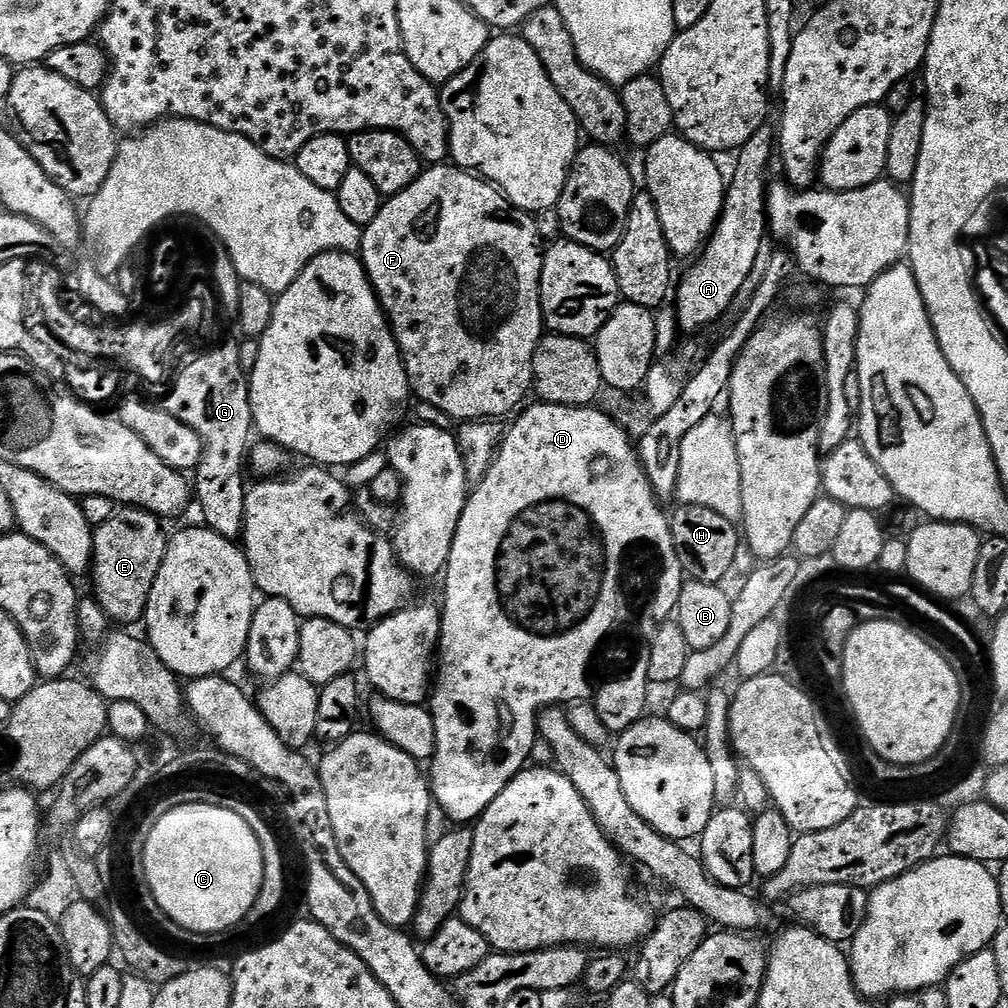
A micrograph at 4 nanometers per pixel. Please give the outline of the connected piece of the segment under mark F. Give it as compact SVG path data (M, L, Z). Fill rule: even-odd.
M447 163L428 166L413 184L406 186L406 190L387 197L381 203L378 218L374 218L374 222L362 230L358 255L364 261L368 281L376 291L384 315L388 317L392 332L396 335L396 345L400 347L400 355L404 358L404 369L408 371L408 382L415 399L417 396L425 400L430 407L445 412L455 422L488 422L507 412L515 413L525 403L524 395L533 387L532 356L546 332L540 305L540 267L544 265L544 257L535 215L515 208L496 185L463 168Z

